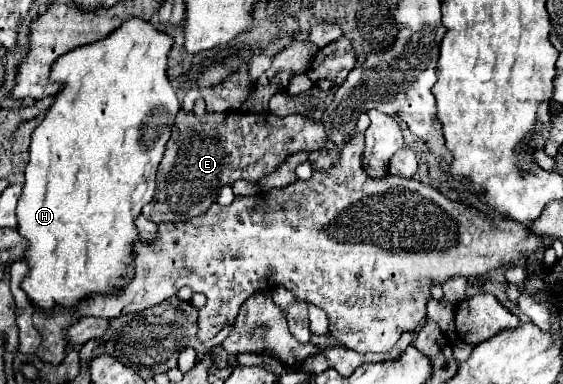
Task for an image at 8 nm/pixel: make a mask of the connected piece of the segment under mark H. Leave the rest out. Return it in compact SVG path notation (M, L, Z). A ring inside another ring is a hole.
M130 18L126 20L120 28L116 28L112 34L108 34L108 38L86 44L86 46L78 46L66 54L62 54L50 68L50 82L60 84L58 94L54 96L54 104L52 108L46 112L44 120L38 124L38 128L32 132L32 144L30 144L30 162L26 166L26 182L24 182L24 190L16 208L16 216L18 216L18 232L28 240L28 252L26 252L26 260L30 264L30 272L28 276L22 280L22 290L28 294L28 298L42 310L46 310L46 314L34 312L34 326L38 328L40 336L42 336L42 344L36 352L38 358L42 358L44 362L52 362L58 364L64 358L64 350L66 350L66 340L64 340L64 328L70 326L70 322L76 322L76 318L70 314L72 308L88 298L90 294L110 294L114 290L118 290L118 286L122 286L122 282L126 282L126 278L130 278L130 266L124 266L126 262L130 262L130 246L140 238L138 230L134 226L134 218L140 214L142 206L148 204L154 196L156 190L156 168L162 160L164 154L164 146L170 138L170 128L174 124L174 118L180 110L180 100L168 80L166 74L166 66L168 66L168 54L172 50L172 36L156 30L150 22L142 20L142 18ZM54 304L60 304L64 310L56 316L50 316Z

